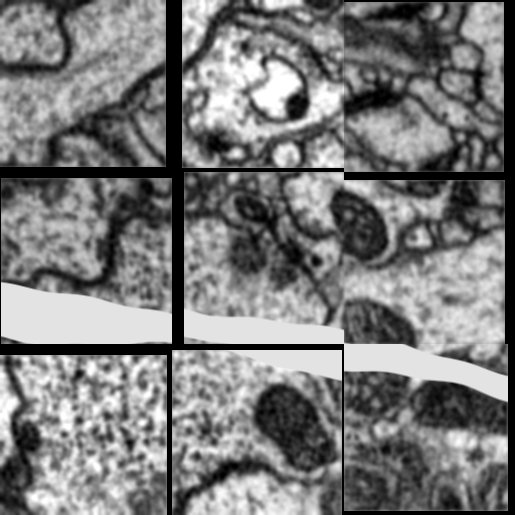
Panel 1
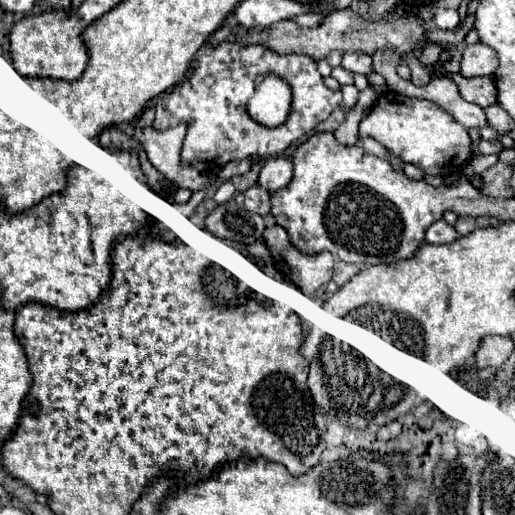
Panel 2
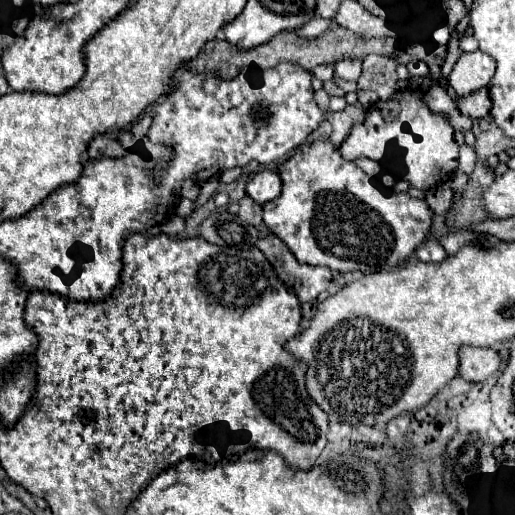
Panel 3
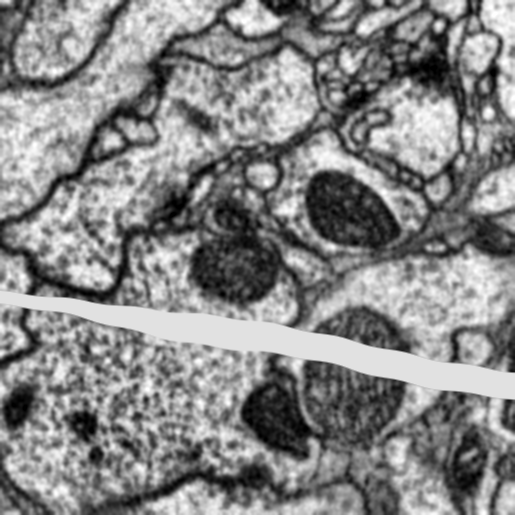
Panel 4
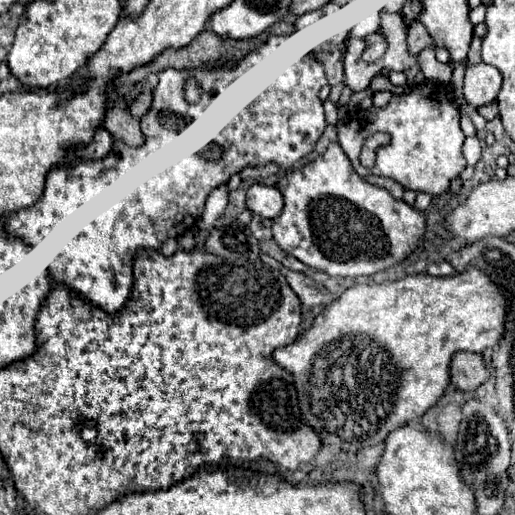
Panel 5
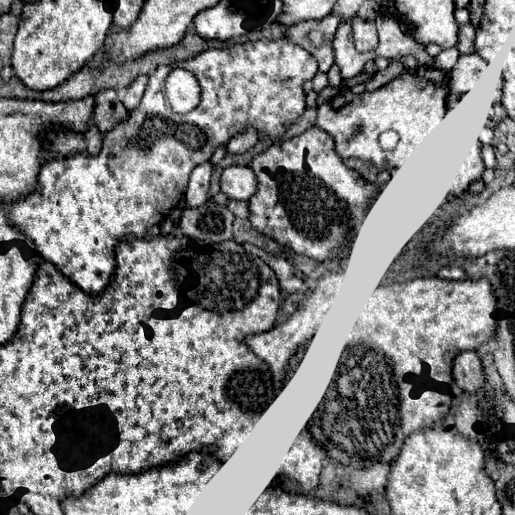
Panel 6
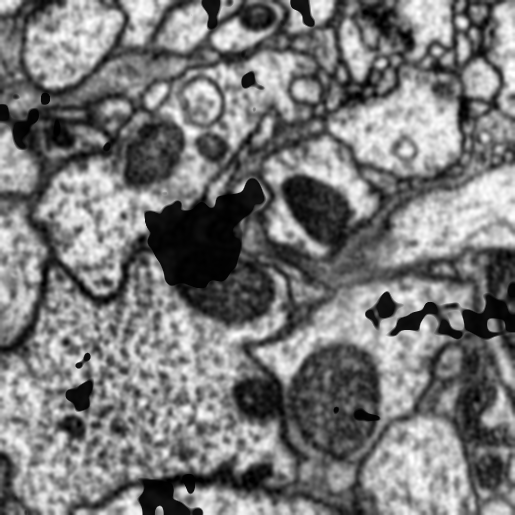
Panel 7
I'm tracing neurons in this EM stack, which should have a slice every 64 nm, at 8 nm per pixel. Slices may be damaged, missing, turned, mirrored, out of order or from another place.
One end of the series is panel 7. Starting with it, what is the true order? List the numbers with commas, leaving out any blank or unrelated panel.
7, 6, 5, 4, 3, 2, 1

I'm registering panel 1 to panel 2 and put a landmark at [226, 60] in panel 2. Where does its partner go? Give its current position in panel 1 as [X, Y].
[233, 46]

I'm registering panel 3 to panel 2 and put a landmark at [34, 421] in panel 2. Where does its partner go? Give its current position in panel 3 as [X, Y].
[37, 417]

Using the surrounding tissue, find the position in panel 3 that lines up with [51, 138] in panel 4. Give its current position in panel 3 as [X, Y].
[50, 143]

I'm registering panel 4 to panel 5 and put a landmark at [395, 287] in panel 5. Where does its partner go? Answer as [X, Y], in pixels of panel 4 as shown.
[392, 267]

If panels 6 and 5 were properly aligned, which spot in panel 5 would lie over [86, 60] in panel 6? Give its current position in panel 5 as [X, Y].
[90, 57]

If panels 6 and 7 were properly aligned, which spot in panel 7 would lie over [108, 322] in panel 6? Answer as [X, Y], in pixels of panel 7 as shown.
[119, 328]

